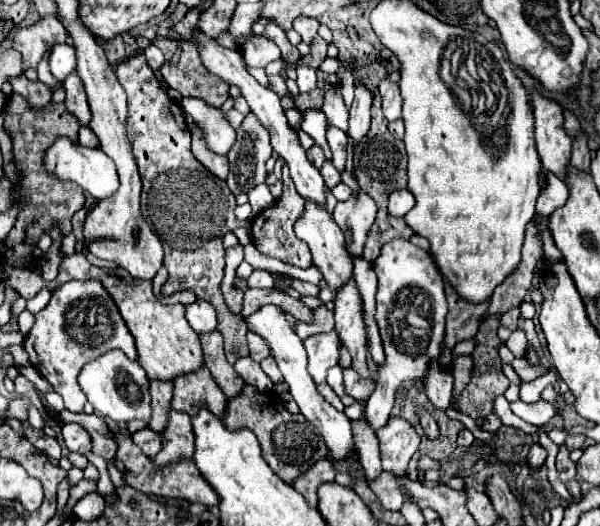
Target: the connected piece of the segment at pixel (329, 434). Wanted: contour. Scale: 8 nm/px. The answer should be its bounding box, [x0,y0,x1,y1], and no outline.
[247,305,353,459]

